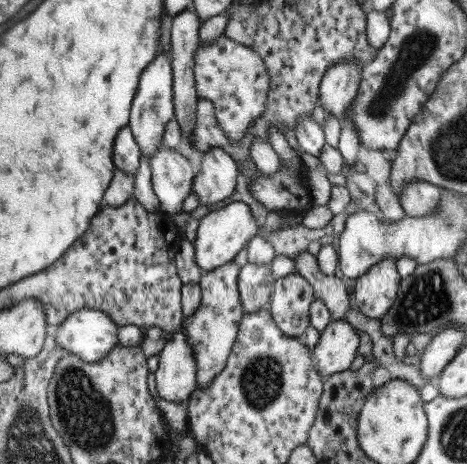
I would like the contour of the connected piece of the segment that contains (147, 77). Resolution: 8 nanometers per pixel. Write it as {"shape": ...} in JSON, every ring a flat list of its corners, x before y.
{"shape":[[159,44,159,50,155,57,147,63,139,76,137,91,133,95,128,115,128,124,133,141,139,147,139,156,144,155,150,160,151,155,161,146,161,133,169,120,174,119,172,106,172,69,170,52,163,52]]}

